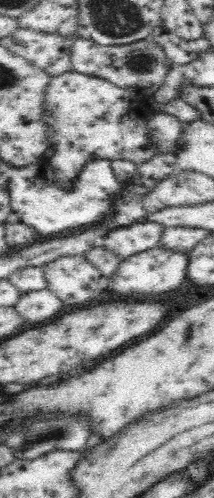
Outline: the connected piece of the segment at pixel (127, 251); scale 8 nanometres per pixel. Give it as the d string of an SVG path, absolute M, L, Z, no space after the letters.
M133 222L127 228L117 228L105 237L105 248L121 258L129 258L143 250L155 248L161 242L163 228L157 222Z

